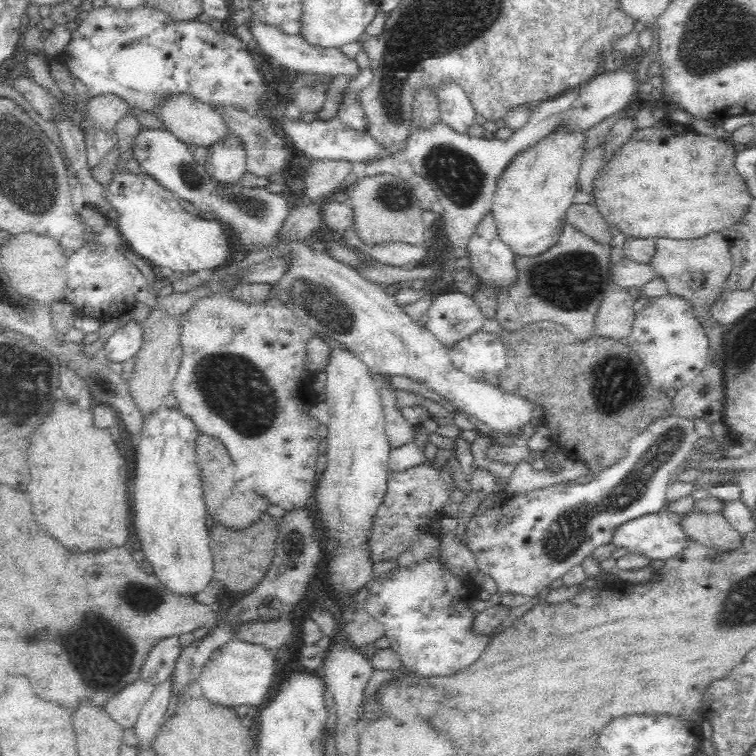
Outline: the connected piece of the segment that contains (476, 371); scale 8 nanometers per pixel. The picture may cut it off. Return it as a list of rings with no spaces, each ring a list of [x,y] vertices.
[[[482,329],[459,340],[449,348],[453,365],[462,372],[480,380],[487,373],[496,375],[506,366],[506,353],[496,335]]]

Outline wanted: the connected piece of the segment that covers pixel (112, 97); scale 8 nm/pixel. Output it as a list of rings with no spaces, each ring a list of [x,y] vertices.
[[[98,94],[98,96],[86,99],[87,112],[96,123],[98,130],[103,132],[112,131],[120,118],[130,113],[129,104],[117,94]]]

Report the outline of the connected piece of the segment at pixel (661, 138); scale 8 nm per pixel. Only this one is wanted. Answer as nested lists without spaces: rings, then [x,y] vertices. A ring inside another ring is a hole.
[[[662,118],[658,124],[648,128],[636,128],[630,142],[622,145],[622,150],[614,154],[614,158],[604,166],[604,170],[593,180],[593,200],[601,215],[610,224],[613,229],[618,229],[626,237],[636,236],[638,238],[648,238],[648,236],[664,236],[664,238],[673,238],[676,240],[690,240],[690,238],[700,238],[712,232],[719,232],[723,228],[731,228],[739,223],[749,209],[752,202],[752,193],[746,187],[745,178],[736,171],[736,154],[739,147],[730,141],[716,139],[707,135],[696,133],[691,126],[682,126],[678,122],[672,122],[670,118]]]

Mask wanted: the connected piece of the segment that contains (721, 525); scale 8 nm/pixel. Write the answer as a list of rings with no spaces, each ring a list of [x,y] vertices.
[[[692,508],[681,516],[680,523],[688,540],[699,542],[708,548],[726,552],[742,546],[744,534],[738,532],[722,512],[706,513]]]

